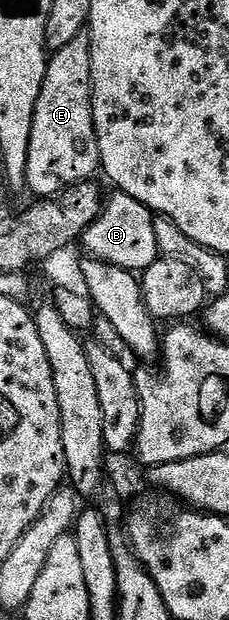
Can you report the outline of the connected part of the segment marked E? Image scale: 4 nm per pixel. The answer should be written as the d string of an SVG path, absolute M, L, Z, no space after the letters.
M83 33L77 35L74 40L68 45L64 45L64 49L53 52L49 56L46 64L46 76L44 77L44 89L40 89L40 101L36 101L36 117L32 117L32 141L28 141L28 173L26 174L26 186L32 192L35 191L35 196L38 197L53 197L67 191L72 185L77 183L87 182L91 178L90 175L100 167L98 158L98 138L96 137L96 129L94 128L94 106L92 105L92 89L90 82L92 81L92 53L90 52L90 37L89 34Z

